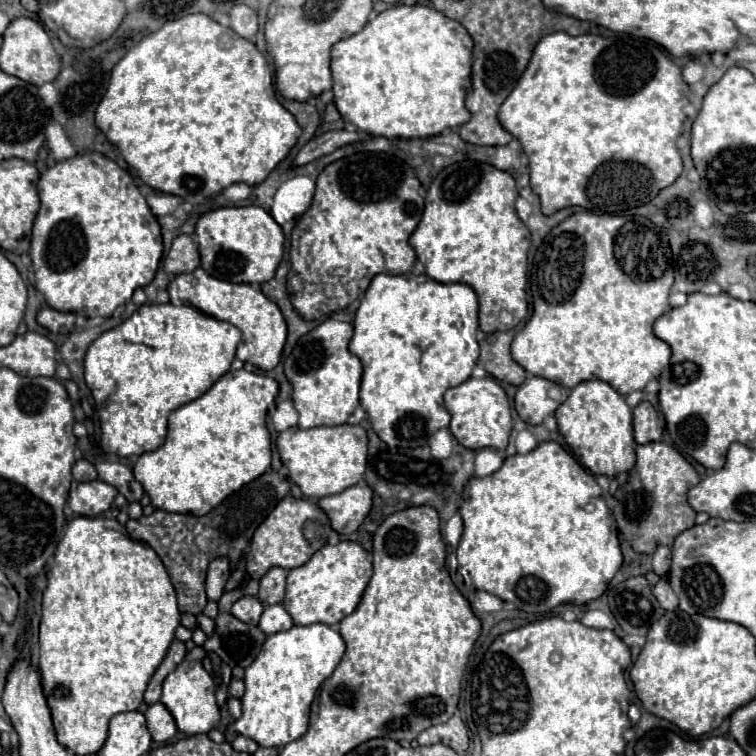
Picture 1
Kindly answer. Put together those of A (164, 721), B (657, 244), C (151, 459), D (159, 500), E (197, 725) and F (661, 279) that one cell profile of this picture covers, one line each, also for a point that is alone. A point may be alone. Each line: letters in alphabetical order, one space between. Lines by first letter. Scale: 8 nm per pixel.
A
B F
C D
E

